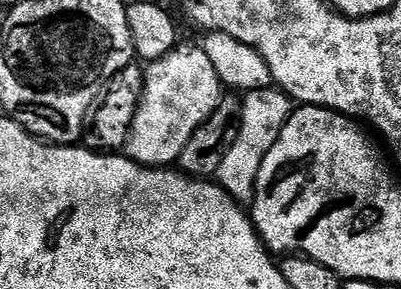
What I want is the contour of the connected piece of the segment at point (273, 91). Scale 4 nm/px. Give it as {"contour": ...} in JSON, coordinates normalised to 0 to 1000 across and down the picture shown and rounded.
{"contour":[[[671,301],[631,308],[611,318],[599,381],[599,450],[581,502],[564,522],[544,602],[544,637],[571,668],[581,689],[601,702],[623,702],[638,682],[643,592],[673,536],[673,509],[693,495],[693,467],[703,467],[703,439],[728,408],[733,353],[706,308]]]}

